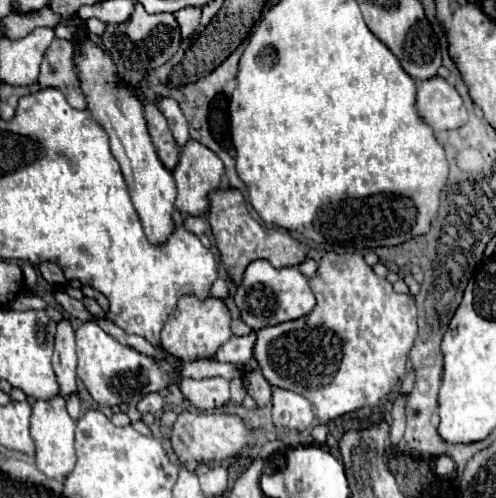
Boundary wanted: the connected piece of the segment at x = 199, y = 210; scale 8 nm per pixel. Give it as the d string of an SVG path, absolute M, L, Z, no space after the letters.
M188 140L186 146L180 152L180 162L172 172L176 188L178 188L178 196L176 196L176 208L184 214L184 216L204 216L206 208L208 208L208 194L212 190L216 190L222 182L224 176L224 164L222 160L208 150L204 144L196 142L196 140Z

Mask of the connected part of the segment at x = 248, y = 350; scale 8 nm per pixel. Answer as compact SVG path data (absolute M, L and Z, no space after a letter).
M254 332L248 334L248 336L244 336L244 338L232 336L210 360L228 362L228 364L242 364L242 362L248 362L248 358L252 358L254 340L256 340L256 334L254 334Z

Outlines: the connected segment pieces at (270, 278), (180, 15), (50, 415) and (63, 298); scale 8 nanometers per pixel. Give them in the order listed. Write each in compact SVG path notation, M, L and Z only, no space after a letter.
M254 260L244 270L244 278L234 294L234 304L240 310L240 320L252 330L260 330L264 326L306 316L316 306L316 298L310 290L308 278L296 266L274 268L268 260Z
M184 8L184 10L176 12L174 16L176 16L178 24L180 24L182 38L188 40L194 34L194 30L198 28L198 24L200 24L200 10L198 8Z
M56 396L52 400L40 400L32 406L32 418L30 418L30 434L34 438L34 442L38 444L36 448L36 466L40 472L44 472L46 476L62 482L74 468L76 464L76 452L74 452L74 430L76 430L76 422L68 416L66 412L66 400L62 396Z
M54 290L54 298L56 298L56 302L70 314L70 316L74 316L74 318L80 318L80 320L92 320L92 314L84 308L84 304L80 302L80 300L76 300L76 298L70 298L64 290Z

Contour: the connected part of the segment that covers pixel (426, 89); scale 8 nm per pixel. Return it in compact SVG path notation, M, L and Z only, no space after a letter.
M440 76L418 80L416 84L418 84L418 100L416 100L418 114L434 128L434 132L454 130L466 124L468 112L454 86L450 86Z

